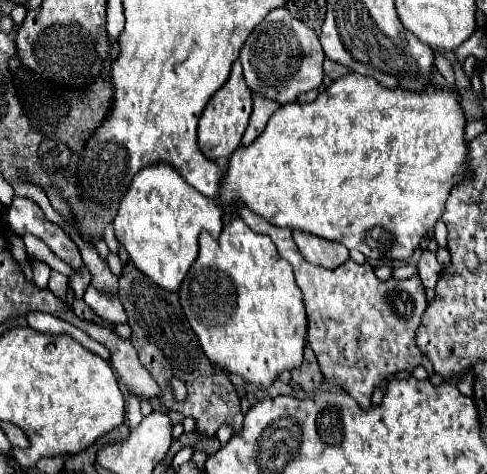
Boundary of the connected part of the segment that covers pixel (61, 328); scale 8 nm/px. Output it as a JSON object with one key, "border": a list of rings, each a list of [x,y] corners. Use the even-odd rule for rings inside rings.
{"border":[[[30,312],[30,314],[26,316],[26,320],[28,320],[28,324],[30,324],[32,328],[42,330],[42,332],[52,332],[52,334],[66,332],[66,334],[70,334],[74,340],[78,340],[84,348],[88,348],[88,350],[100,354],[106,362],[110,362],[110,352],[108,352],[100,342],[92,340],[92,338],[90,338],[86,332],[82,332],[80,328],[76,328],[76,326],[72,326],[72,324],[68,324],[68,322],[64,322],[64,320],[56,318],[56,316],[52,316],[52,314],[44,314],[44,312]]]}

